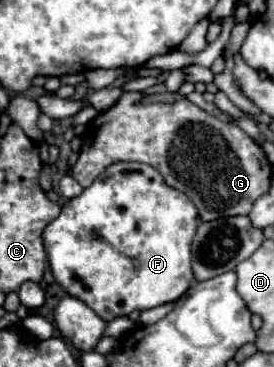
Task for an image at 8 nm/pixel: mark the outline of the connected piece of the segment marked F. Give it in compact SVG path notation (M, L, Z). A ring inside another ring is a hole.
M116 162L108 166L84 192L68 200L58 218L44 228L44 248L54 280L74 298L90 306L102 320L128 316L134 310L156 308L178 300L194 282L190 266L190 242L198 228L196 206L178 190L166 186L152 166L140 162Z

